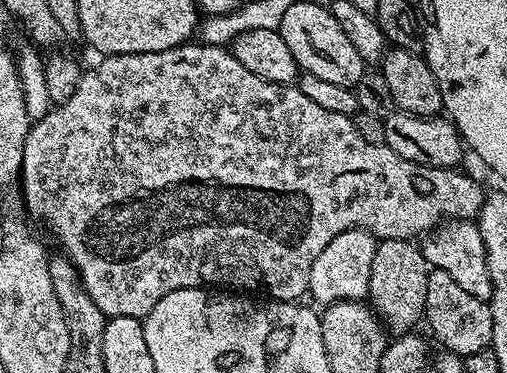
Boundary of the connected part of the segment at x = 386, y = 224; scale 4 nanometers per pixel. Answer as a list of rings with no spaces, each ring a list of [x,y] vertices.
[[[185,43],[164,51],[144,54],[114,54],[112,56],[101,56],[99,60],[100,62],[89,73],[88,70],[81,72],[78,87],[74,87],[74,95],[70,95],[70,99],[59,102],[45,117],[35,118],[31,122],[28,134],[26,135],[26,147],[22,155],[19,184],[22,186],[22,200],[25,210],[29,214],[33,213],[38,220],[45,221],[52,228],[53,235],[60,240],[60,245],[64,248],[61,250],[76,264],[76,270],[80,272],[80,278],[90,295],[90,299],[94,299],[94,303],[98,303],[98,307],[104,313],[105,318],[138,317],[143,319],[152,310],[154,303],[158,303],[158,299],[166,299],[166,295],[170,295],[170,291],[199,289],[201,287],[227,287],[229,290],[243,291],[248,295],[263,295],[265,298],[273,301],[299,302],[303,298],[300,296],[305,296],[308,293],[310,271],[314,267],[314,259],[318,259],[318,255],[322,255],[322,251],[326,251],[326,246],[329,245],[330,239],[338,239],[338,235],[342,235],[342,231],[365,229],[365,231],[371,233],[377,239],[407,241],[409,239],[416,239],[416,236],[419,238],[421,235],[431,233],[445,219],[475,218],[479,214],[484,202],[486,190],[474,178],[460,173],[461,170],[459,168],[435,169],[429,165],[419,165],[410,159],[402,159],[402,155],[398,155],[386,144],[375,145],[374,143],[366,143],[366,139],[362,139],[362,135],[358,135],[358,127],[351,116],[339,114],[337,111],[326,110],[325,107],[318,107],[318,104],[308,99],[295,84],[279,85],[278,83],[270,83],[266,79],[258,79],[258,75],[254,75],[254,71],[249,71],[247,67],[242,67],[242,63],[238,63],[238,59],[234,59],[231,51],[219,45]]]

